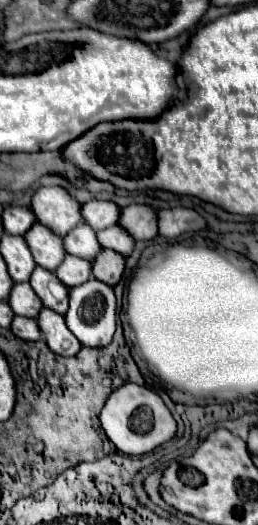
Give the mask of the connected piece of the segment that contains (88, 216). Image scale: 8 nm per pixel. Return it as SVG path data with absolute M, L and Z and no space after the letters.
M91 200L81 206L81 218L85 224L89 224L95 232L109 228L119 218L119 208L113 202L105 200Z

